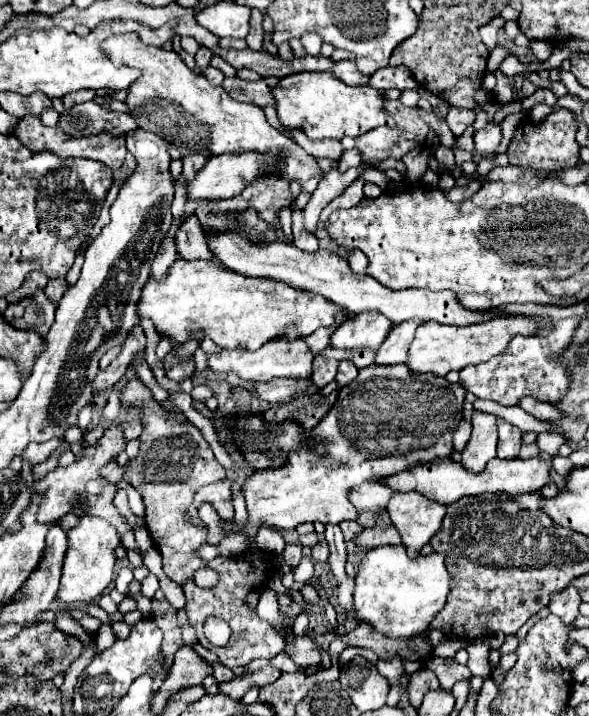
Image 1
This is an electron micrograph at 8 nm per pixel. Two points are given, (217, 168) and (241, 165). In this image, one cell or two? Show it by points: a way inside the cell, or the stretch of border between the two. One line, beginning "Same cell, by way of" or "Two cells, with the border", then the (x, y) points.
Same cell, by way of (229, 169)

